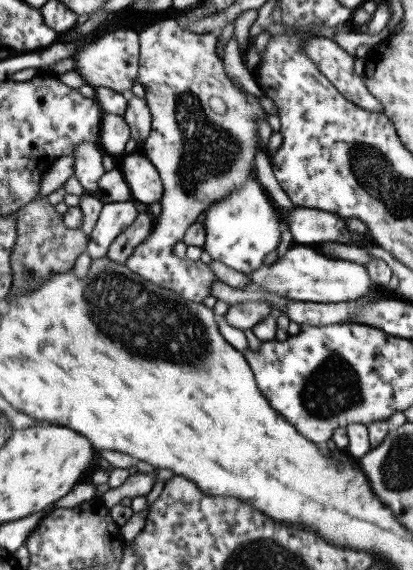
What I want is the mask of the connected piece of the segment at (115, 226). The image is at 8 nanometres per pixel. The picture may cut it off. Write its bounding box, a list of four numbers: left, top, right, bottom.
[87,200,136,260]

